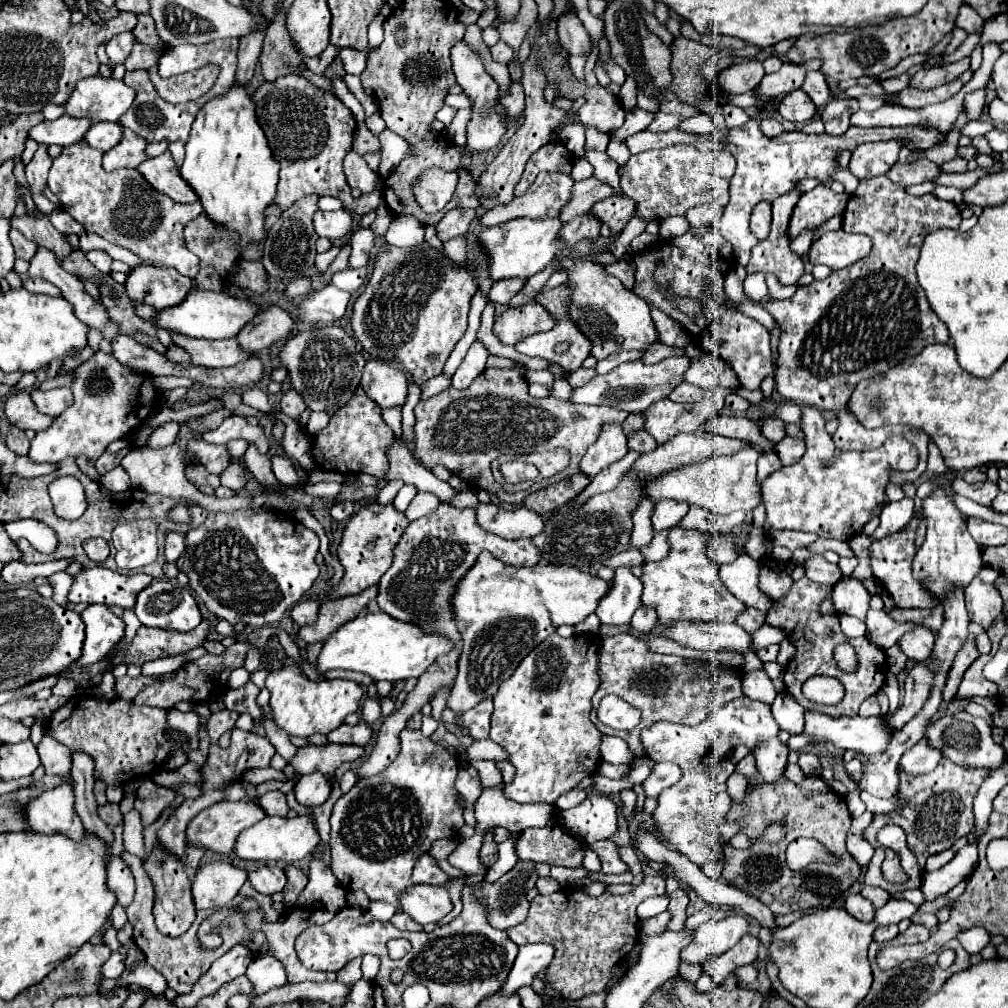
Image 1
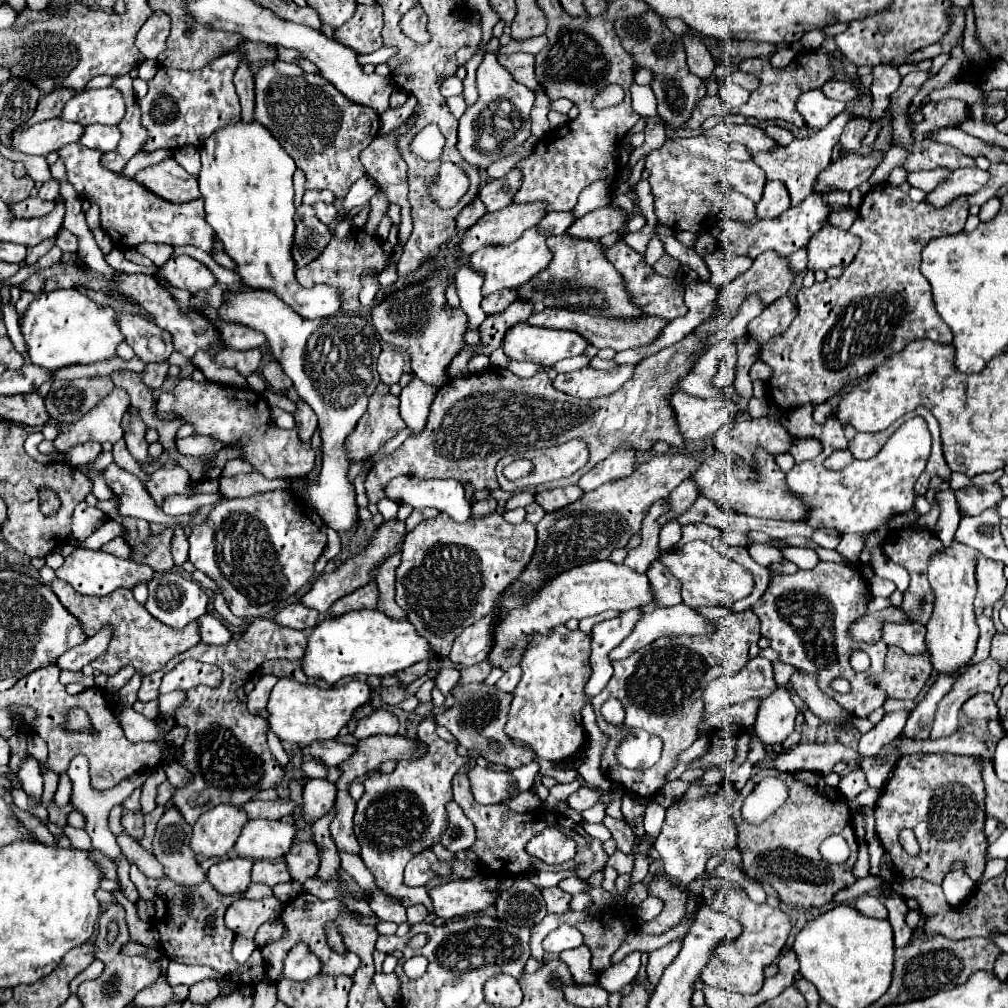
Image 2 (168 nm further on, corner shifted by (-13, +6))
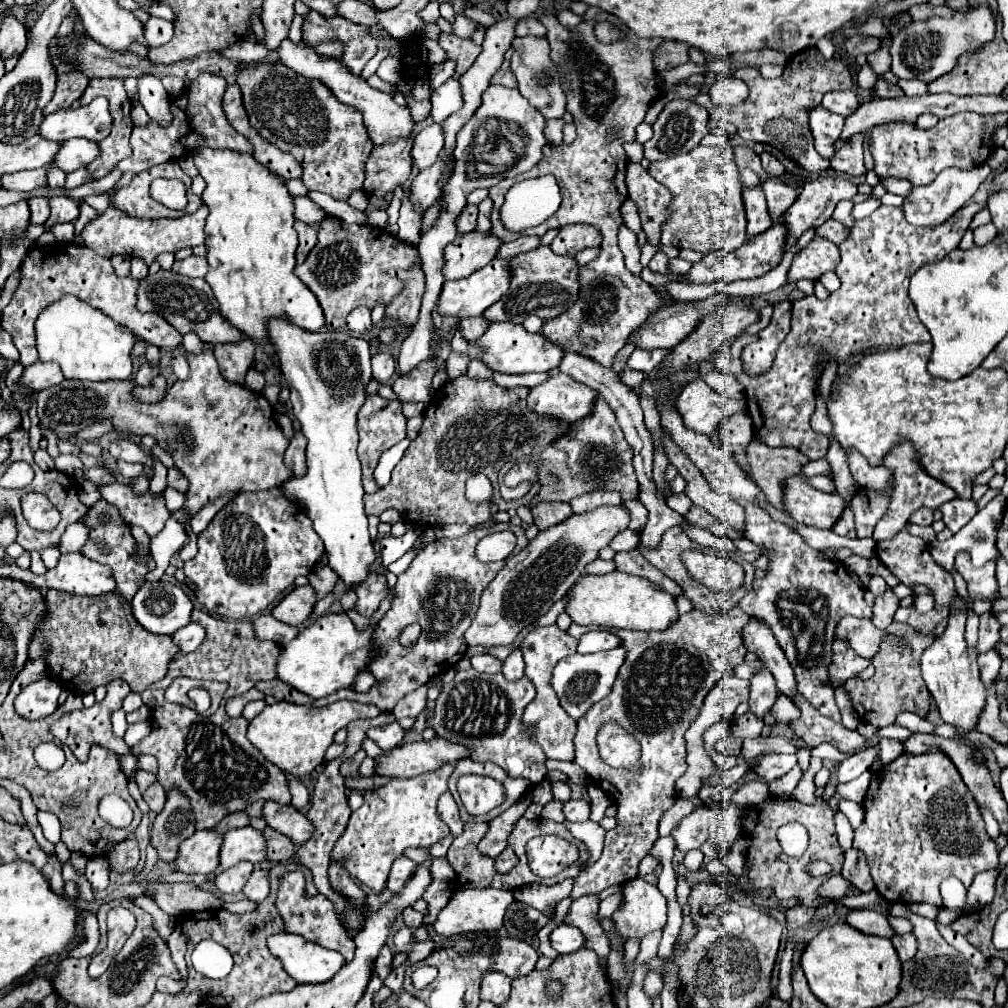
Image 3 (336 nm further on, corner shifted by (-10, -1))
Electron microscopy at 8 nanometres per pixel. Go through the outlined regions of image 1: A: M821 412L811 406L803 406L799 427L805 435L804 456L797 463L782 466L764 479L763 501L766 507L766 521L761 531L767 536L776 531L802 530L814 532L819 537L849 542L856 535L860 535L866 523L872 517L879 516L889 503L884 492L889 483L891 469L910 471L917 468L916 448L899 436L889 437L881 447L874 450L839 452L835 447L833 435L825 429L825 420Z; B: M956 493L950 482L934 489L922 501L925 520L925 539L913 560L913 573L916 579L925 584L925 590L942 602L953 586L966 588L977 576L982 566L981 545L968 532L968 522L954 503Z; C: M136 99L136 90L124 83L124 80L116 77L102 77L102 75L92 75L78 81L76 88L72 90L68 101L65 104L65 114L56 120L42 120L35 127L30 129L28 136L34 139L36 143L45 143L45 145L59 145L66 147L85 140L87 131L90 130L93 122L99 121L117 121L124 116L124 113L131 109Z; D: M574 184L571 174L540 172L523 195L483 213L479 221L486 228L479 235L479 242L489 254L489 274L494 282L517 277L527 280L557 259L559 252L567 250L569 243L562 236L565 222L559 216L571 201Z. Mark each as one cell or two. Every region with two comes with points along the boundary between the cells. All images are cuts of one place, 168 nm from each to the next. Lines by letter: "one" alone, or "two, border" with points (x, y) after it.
A: one
B: one
C: two, border (65, 114), (87, 116), (93, 121)
D: two, border (558, 217), (533, 219), (527, 216), (520, 216), (486, 227)

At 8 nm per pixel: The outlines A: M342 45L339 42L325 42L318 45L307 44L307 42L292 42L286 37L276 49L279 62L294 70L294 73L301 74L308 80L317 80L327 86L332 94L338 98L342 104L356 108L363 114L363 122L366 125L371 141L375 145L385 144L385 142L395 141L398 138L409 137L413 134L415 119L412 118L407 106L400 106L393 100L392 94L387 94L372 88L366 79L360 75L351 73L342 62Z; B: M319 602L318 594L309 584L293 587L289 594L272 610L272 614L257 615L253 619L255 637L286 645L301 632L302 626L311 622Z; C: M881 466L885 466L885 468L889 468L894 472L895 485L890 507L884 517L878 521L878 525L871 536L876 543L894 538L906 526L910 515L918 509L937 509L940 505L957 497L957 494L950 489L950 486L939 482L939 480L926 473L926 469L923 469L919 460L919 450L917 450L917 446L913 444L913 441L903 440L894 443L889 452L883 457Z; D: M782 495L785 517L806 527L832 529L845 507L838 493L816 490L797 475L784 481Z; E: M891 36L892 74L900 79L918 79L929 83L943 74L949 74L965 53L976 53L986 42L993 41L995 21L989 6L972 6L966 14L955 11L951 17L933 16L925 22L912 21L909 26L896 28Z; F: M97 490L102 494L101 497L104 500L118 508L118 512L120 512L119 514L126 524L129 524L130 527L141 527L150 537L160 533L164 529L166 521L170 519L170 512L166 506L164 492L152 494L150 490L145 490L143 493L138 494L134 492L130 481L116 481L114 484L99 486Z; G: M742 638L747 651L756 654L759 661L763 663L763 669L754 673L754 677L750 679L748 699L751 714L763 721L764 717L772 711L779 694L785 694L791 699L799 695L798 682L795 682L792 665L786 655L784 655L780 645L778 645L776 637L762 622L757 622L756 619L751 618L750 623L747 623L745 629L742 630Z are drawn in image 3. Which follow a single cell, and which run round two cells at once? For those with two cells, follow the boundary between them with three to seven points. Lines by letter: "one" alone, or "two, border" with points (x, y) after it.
A: two, border (316, 45), (315, 48), (324, 56), (340, 59)
B: two, border (271, 615), (280, 621), (300, 628)
C: one
D: one
E: one
F: one
G: two, border (763, 667), (773, 676), (779, 693)

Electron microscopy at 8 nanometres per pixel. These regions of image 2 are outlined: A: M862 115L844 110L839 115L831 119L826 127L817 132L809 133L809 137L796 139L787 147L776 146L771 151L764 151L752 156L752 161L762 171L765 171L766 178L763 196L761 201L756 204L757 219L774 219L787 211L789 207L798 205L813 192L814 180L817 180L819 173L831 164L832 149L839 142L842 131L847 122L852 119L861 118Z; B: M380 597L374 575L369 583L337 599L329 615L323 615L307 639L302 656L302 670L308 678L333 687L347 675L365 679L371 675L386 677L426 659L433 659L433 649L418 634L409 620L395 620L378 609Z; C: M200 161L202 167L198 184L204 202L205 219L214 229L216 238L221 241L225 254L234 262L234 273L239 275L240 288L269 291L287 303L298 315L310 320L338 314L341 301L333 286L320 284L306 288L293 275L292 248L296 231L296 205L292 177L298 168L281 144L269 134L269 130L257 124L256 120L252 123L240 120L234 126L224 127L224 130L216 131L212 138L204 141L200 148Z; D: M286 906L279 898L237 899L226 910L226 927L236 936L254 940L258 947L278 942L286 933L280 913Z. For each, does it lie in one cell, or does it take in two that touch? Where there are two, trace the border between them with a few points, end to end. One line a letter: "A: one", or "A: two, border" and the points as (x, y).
A: two, border (768, 180), (778, 179), (786, 187), (791, 205)
B: two, border (377, 608), (361, 608), (337, 615), (329, 615)
C: one
D: two, border (279, 917), (269, 918), (256, 931), (254, 939)

